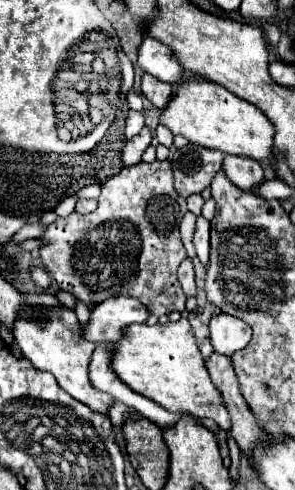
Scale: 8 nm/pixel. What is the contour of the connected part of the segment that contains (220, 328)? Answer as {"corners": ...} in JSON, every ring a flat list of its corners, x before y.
{"corners":[[217,313,213,315,209,327,213,349,221,355,233,355,251,341,251,327,237,317]]}

